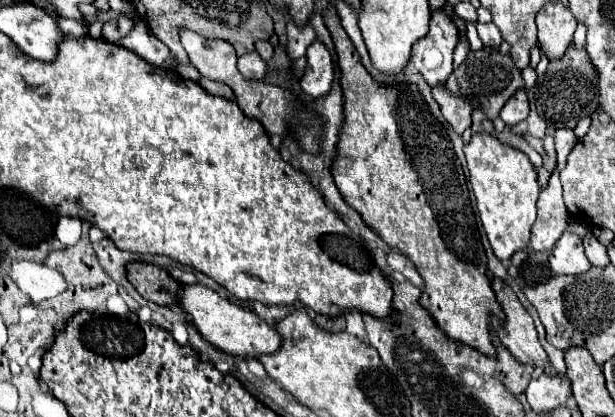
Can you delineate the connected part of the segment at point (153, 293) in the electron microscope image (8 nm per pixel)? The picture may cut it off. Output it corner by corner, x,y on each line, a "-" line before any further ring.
145,262
127,264
127,280
145,300
159,306
175,304
175,298
181,290
181,284
175,282
161,266

